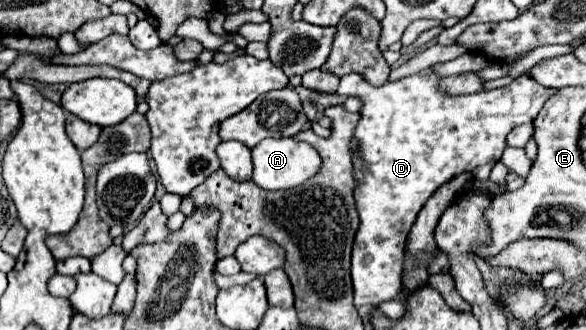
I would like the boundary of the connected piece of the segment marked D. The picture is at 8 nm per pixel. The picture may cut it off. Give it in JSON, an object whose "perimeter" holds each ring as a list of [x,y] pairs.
{"perimeter":[[[419,71],[415,75],[403,77],[399,81],[389,81],[383,87],[373,87],[365,77],[357,73],[349,73],[341,77],[339,93],[355,93],[363,99],[361,119],[355,127],[351,151],[353,151],[353,169],[355,169],[355,207],[361,219],[357,229],[353,251],[351,251],[351,279],[355,289],[355,307],[377,307],[383,301],[403,301],[407,297],[401,295],[401,269],[407,233],[415,223],[417,213],[425,205],[425,201],[451,177],[461,175],[465,171],[473,171],[477,165],[487,161],[499,161],[501,151],[505,149],[505,137],[517,125],[533,121],[545,101],[555,93],[539,85],[535,79],[527,75],[515,79],[507,87],[481,91],[473,95],[441,95],[437,89],[439,77],[431,71]]]}

